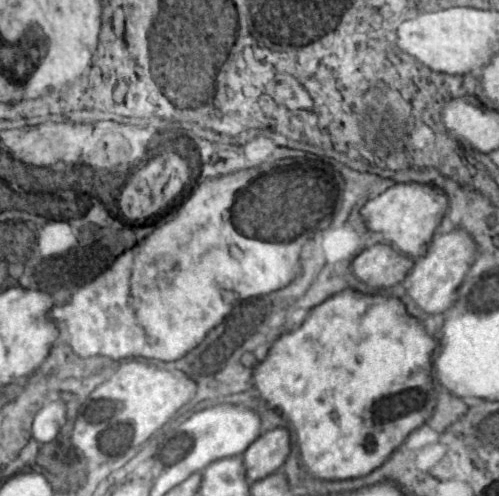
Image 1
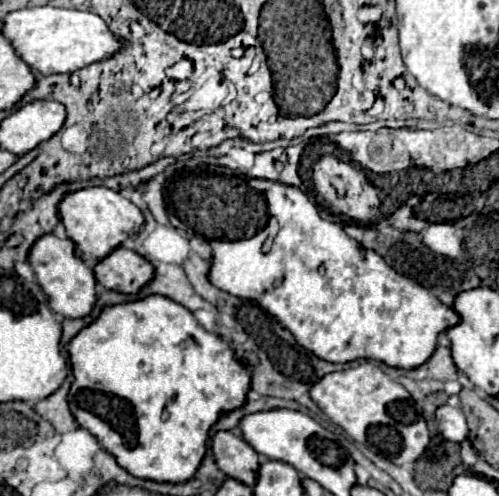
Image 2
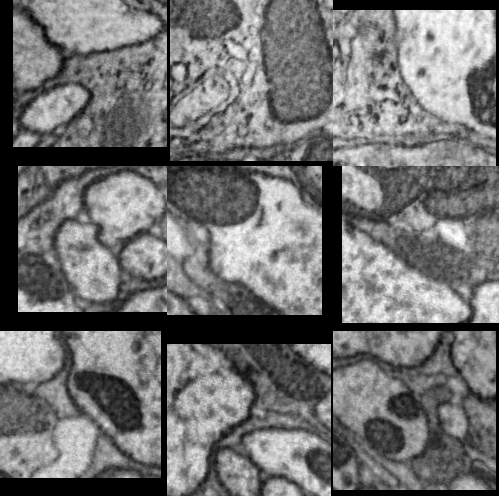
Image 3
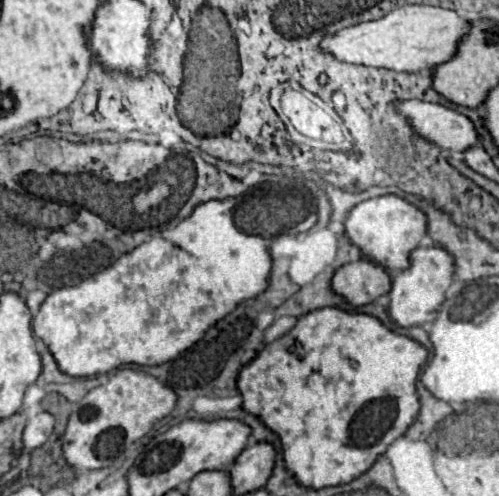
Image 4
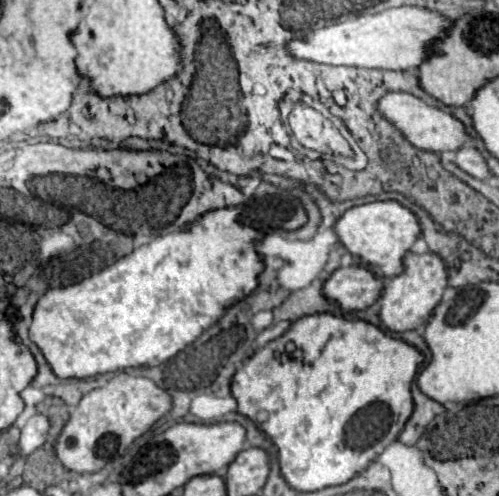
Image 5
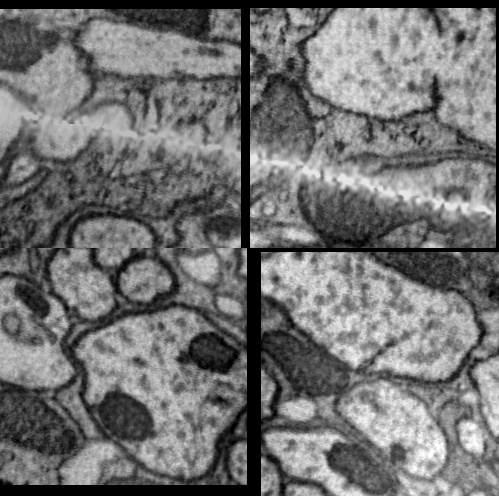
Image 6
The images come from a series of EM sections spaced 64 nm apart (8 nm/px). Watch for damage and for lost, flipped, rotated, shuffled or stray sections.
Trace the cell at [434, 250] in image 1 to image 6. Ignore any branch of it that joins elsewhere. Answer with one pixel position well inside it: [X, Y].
[88, 293]

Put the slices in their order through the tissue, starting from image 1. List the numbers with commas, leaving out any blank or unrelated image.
1, 2, 3, 4, 5, 6

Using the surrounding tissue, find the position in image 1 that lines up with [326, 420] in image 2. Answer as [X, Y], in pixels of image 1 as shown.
[172, 420]

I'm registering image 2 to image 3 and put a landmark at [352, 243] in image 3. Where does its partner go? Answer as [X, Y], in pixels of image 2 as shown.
[343, 251]

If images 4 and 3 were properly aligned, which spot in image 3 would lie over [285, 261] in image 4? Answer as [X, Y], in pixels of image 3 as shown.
[202, 245]

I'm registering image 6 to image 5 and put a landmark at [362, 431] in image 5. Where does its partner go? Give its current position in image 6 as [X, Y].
[127, 418]

